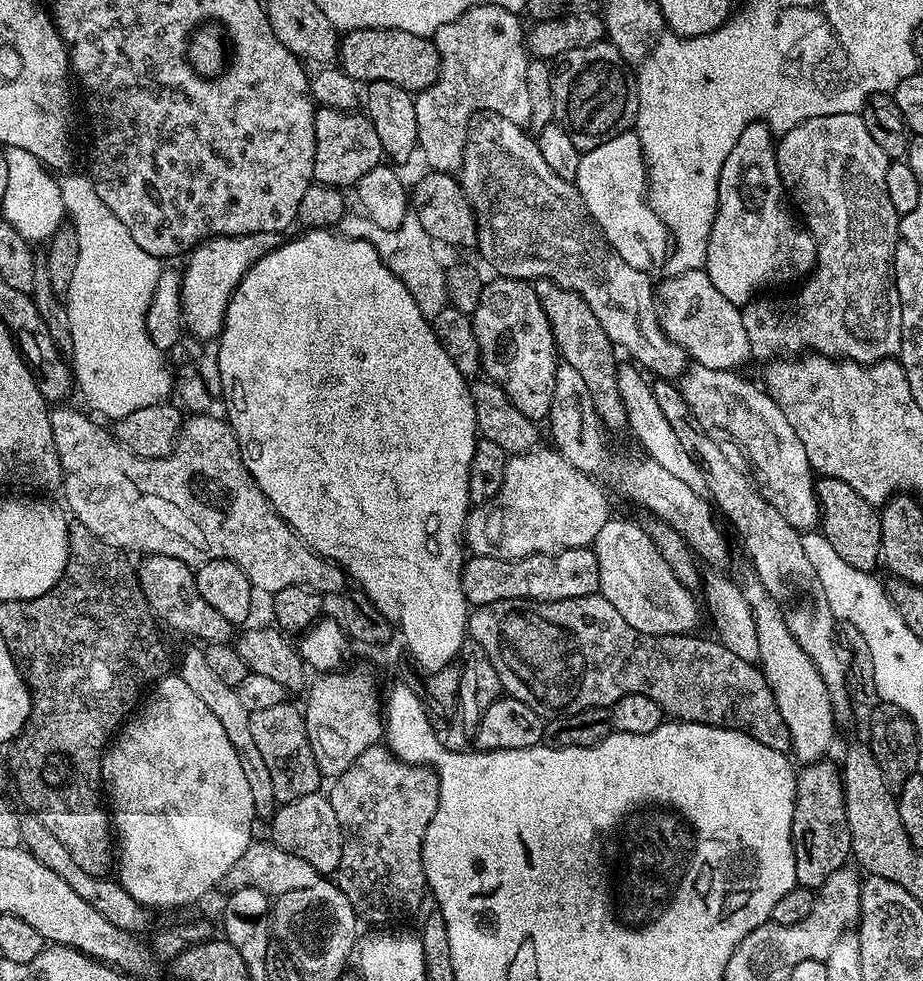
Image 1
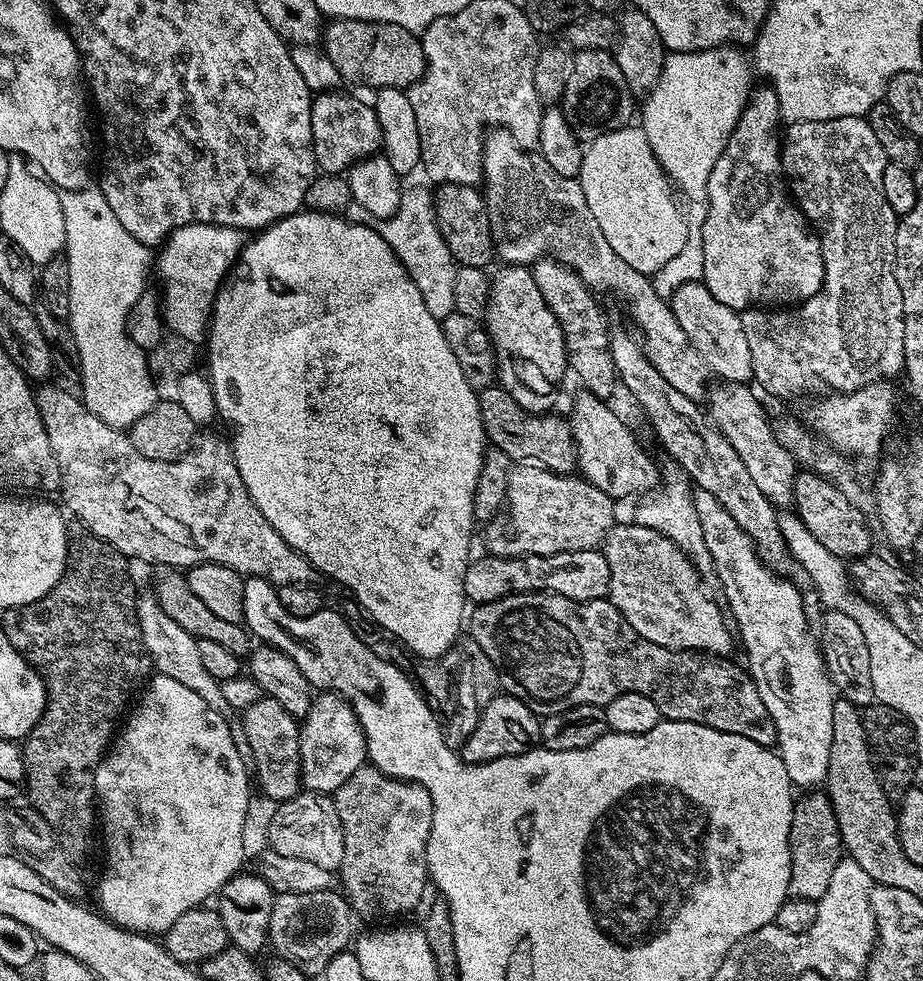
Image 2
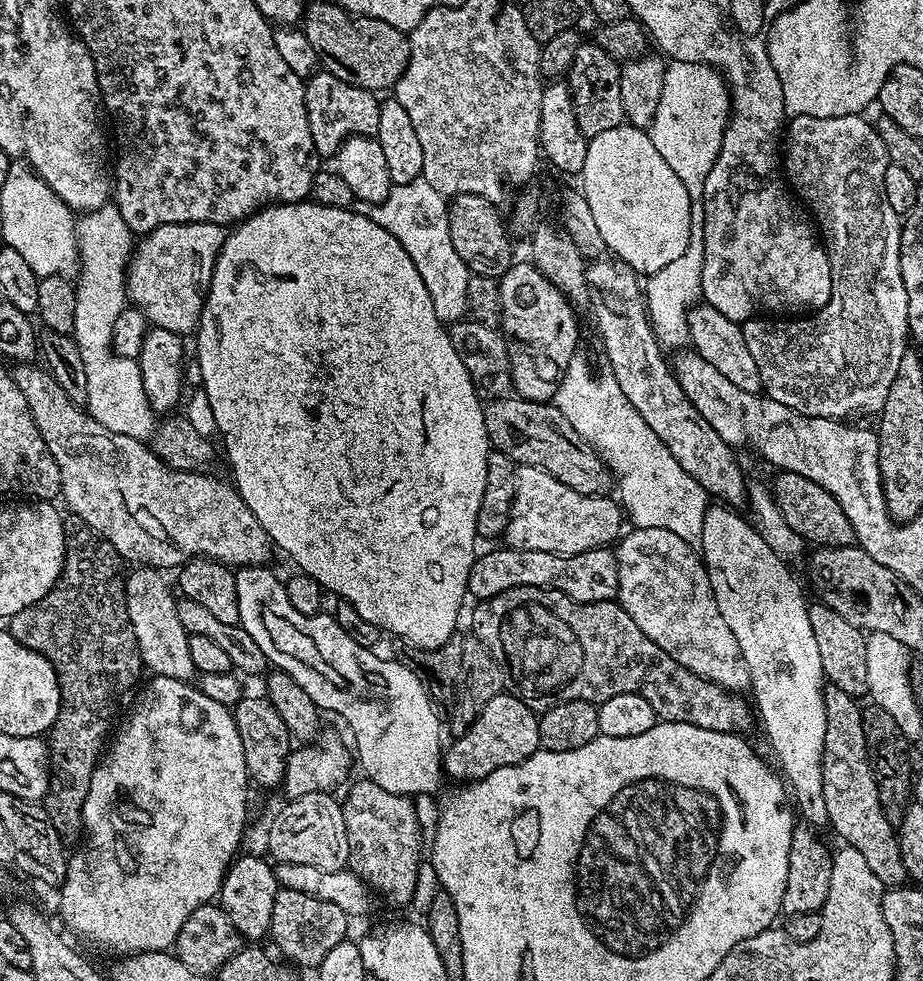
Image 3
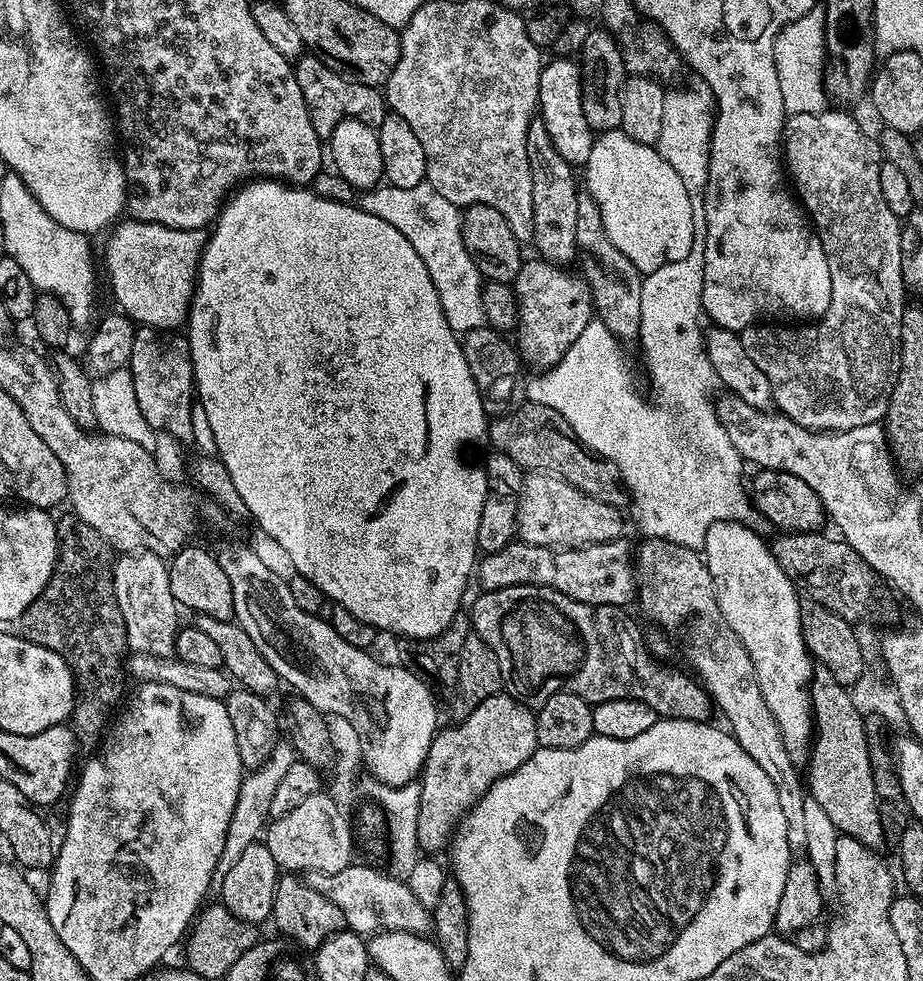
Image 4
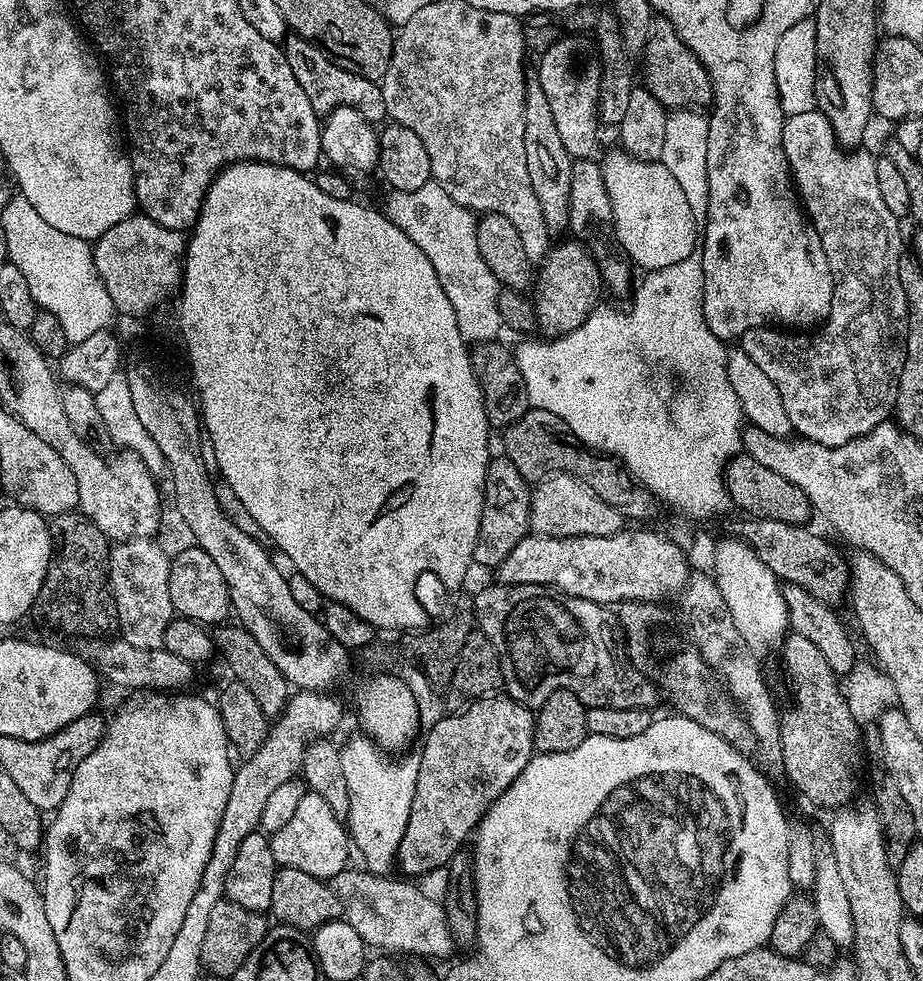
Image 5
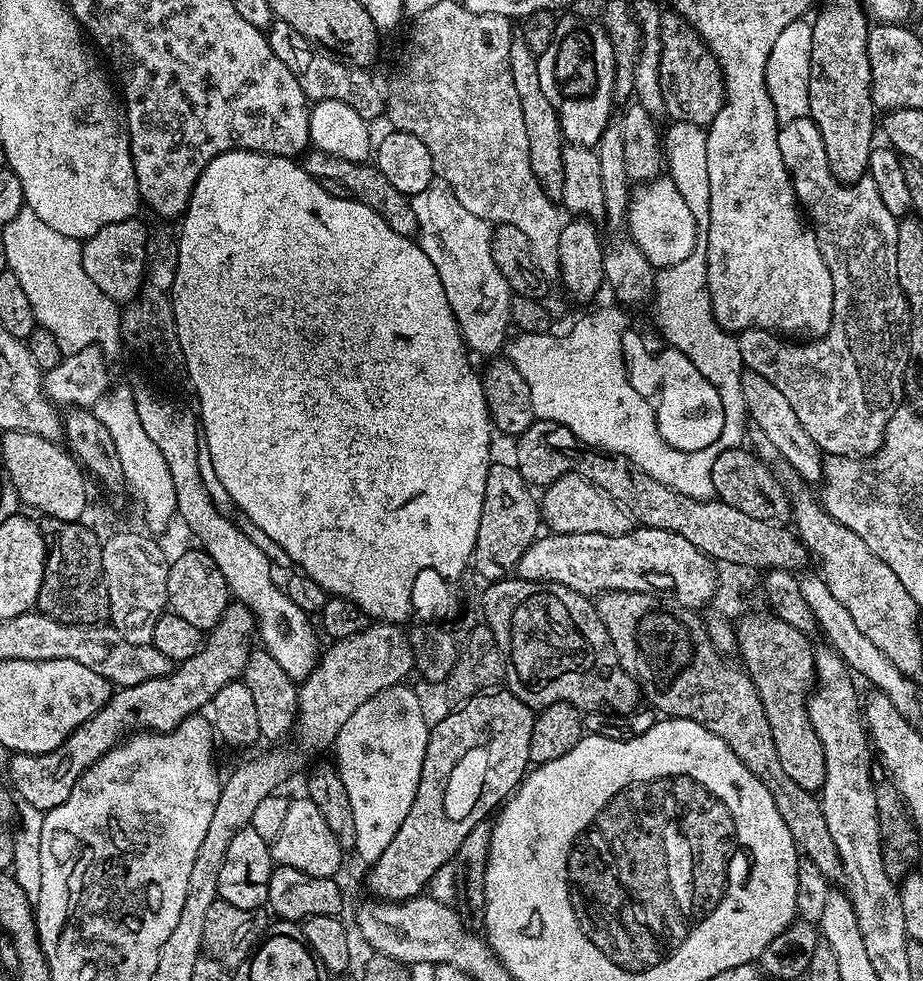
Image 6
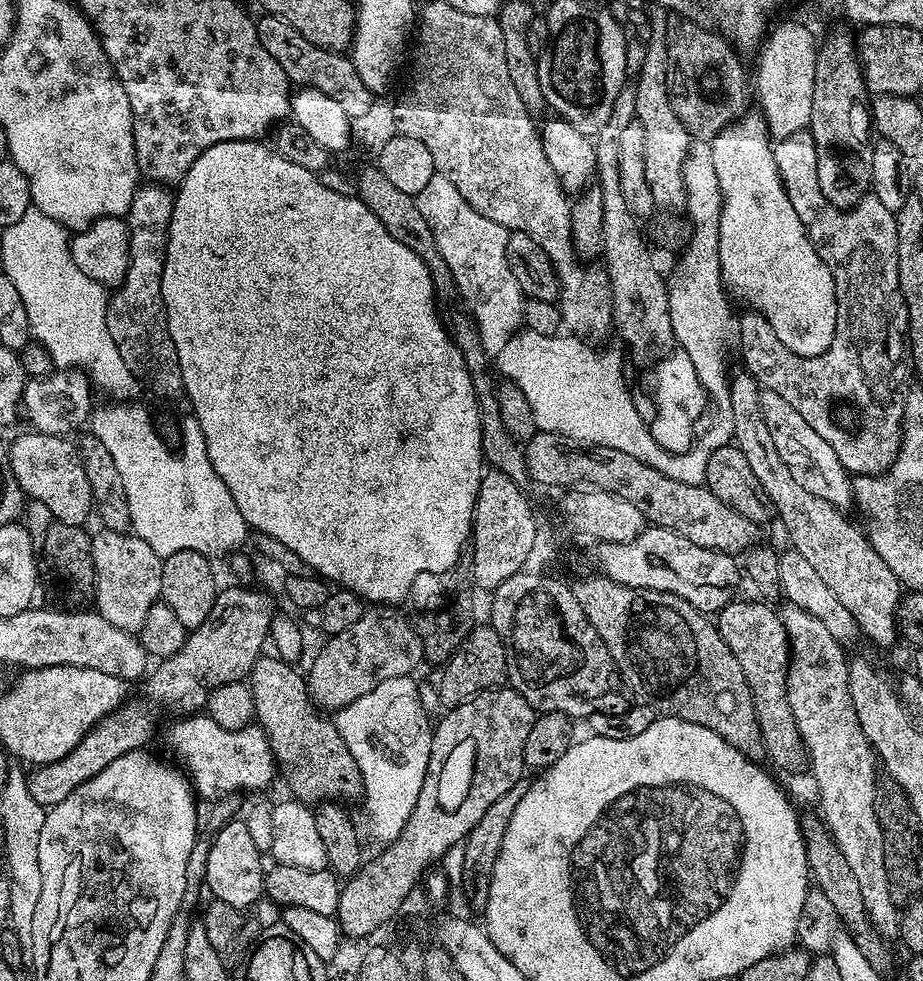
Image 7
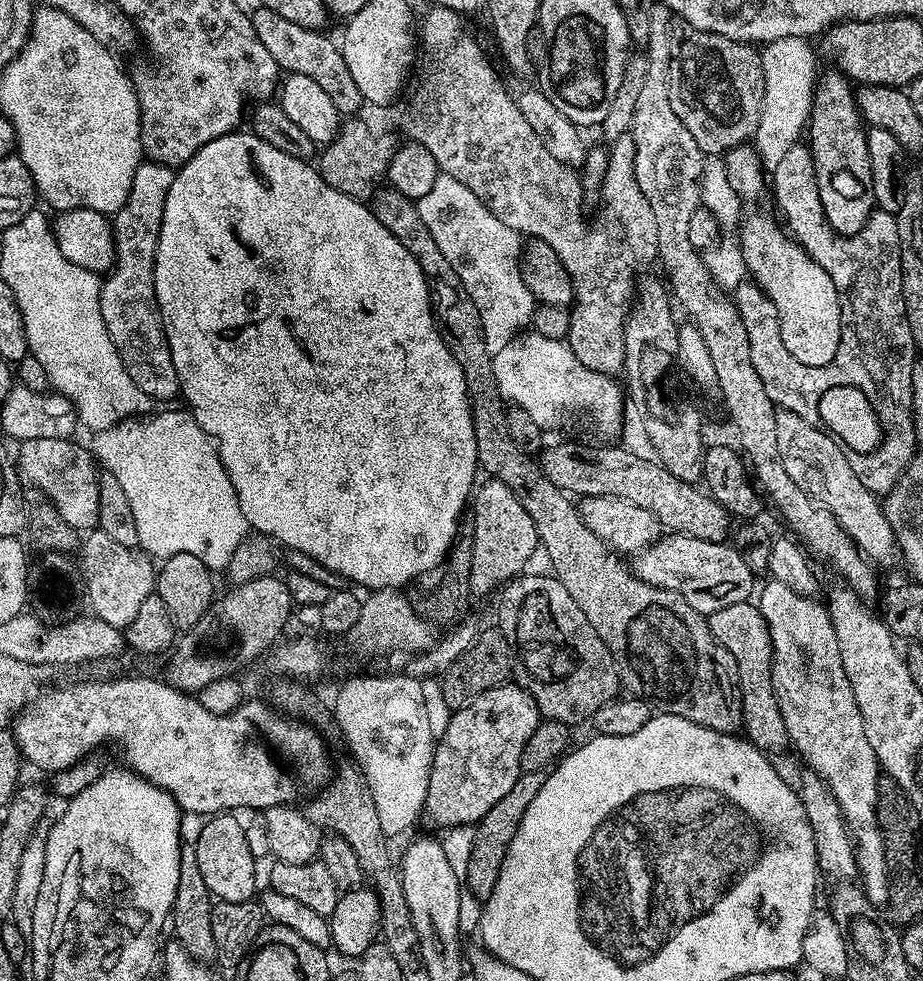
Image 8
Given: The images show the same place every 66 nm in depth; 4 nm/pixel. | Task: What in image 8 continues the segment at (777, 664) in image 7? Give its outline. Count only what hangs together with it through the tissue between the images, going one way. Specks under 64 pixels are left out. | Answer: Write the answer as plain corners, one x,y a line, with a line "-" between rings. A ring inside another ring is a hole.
743,600
734,602
734,606
722,606
722,610
707,613
706,617
711,634
734,656
737,663
743,735
765,754
780,752
784,747
787,749
790,744
788,731
776,697
772,694
772,643
759,607

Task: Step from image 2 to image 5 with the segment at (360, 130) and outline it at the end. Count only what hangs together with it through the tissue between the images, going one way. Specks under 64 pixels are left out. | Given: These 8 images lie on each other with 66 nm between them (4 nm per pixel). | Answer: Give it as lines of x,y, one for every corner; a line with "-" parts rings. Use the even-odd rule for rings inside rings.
285,39
282,49
288,58
290,70
294,70
294,78
298,78
298,86
302,86
306,98
310,98
310,106
314,106
316,113
327,114
335,108
353,108
374,126
387,117
386,101
382,99
382,90
377,81
362,78
350,70
342,70
342,66
334,66
330,56
305,40

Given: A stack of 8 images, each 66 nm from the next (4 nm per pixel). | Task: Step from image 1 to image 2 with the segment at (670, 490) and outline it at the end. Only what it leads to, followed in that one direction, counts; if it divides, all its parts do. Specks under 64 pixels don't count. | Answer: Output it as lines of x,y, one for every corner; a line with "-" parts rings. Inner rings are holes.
580,390
572,400
572,413
566,416
576,443
579,475
588,483
598,486
598,490
611,496
613,501
621,502
627,496
643,497
651,489
648,487
657,483
656,468
636,441
635,434
628,429
627,422
604,404
607,403
593,392

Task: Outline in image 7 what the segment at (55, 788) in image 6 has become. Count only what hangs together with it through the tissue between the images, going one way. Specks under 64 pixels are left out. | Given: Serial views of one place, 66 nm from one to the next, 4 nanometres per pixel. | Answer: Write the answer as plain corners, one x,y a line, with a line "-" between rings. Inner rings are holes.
228,588
216,597
212,614
202,626
191,629
182,650
173,656
165,656
160,664
143,677
144,692
152,699
129,699
127,703
102,718
90,731
58,762
39,765
36,772
27,777
30,794
43,806
51,806
70,798
82,782
102,774
114,758
145,747
152,736
152,719
156,708
169,708
176,714
196,714
207,705
210,694
218,686
239,684
251,673
252,668
265,651
272,631
272,621
277,615
276,604
264,592
256,588

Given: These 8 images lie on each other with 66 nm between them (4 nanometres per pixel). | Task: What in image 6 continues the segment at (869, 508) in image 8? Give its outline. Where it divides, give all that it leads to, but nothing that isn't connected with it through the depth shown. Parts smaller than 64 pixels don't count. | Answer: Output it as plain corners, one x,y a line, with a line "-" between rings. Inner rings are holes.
751,370
741,372
740,385
744,406
751,423
760,428
762,434
770,438
770,442
774,442
774,447
778,450
780,457
790,462
793,470
800,475
801,481
812,482
808,480
816,479
819,481
824,475
825,457
814,442
814,438
806,434
802,422
798,422
798,414
794,414
794,406
790,406
786,394
782,394
782,390
774,386
774,382
770,382
762,374

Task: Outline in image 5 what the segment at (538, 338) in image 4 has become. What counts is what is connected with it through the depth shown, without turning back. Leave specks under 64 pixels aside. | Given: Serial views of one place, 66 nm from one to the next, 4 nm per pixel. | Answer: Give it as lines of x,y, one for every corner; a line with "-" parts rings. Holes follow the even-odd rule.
583,243
560,244
551,249
539,265
540,276
534,280
536,322
545,337
555,338
573,332
598,306
602,293
600,271

